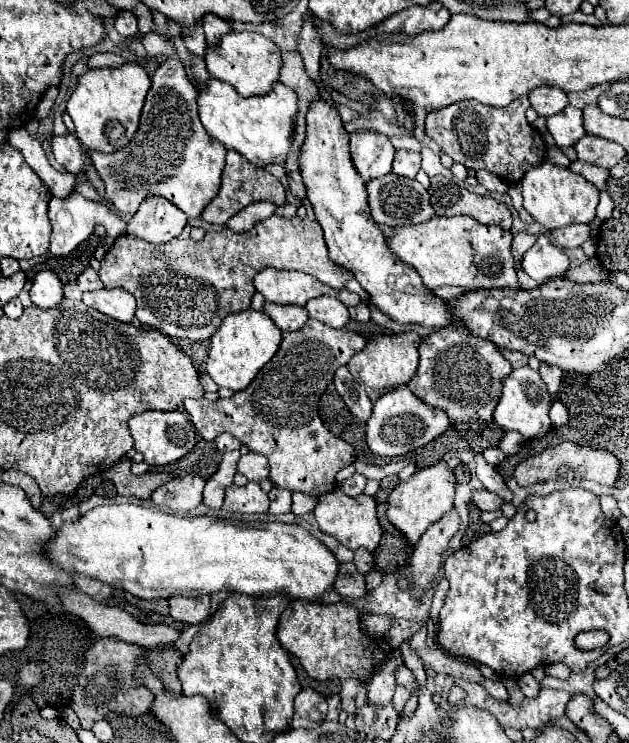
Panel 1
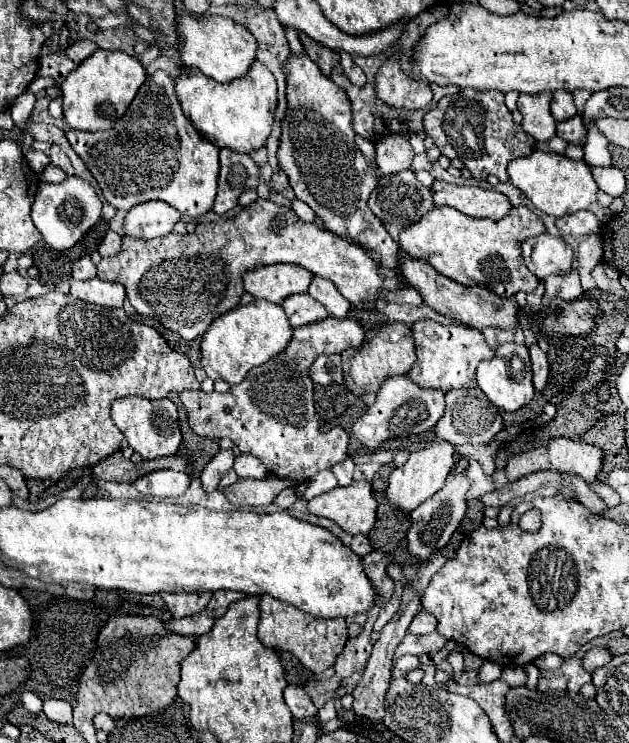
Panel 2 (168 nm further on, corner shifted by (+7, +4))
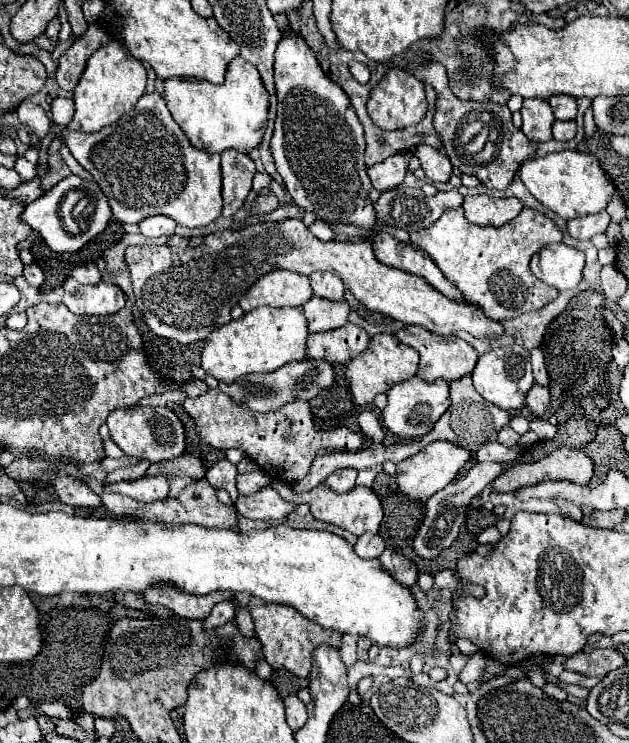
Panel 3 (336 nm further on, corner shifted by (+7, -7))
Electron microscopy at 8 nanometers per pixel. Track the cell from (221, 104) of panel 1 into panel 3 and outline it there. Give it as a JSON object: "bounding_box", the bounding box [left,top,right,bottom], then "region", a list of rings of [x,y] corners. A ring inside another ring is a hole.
{"bounding_box":[163,57,269,153],"region":[[[243,57],[229,63],[225,81],[221,85],[201,79],[197,81],[171,77],[165,81],[163,97],[173,119],[187,135],[189,143],[207,153],[221,153],[225,149],[247,153],[255,149],[263,139],[269,113],[269,93],[263,87],[257,69]]]}

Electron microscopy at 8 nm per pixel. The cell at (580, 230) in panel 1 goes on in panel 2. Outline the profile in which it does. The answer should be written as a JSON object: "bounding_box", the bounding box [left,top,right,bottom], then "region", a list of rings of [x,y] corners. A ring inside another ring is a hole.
{"bounding_box":[555,210,599,236],"region":[[[587,210],[563,216],[555,224],[563,236],[589,236],[589,234],[599,232],[597,216],[593,212],[587,212]]]}

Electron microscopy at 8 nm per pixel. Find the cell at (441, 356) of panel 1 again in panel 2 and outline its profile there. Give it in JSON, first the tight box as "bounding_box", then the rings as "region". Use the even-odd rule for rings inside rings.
{"bounding_box":[409,320,493,392],"region":[[[419,320],[411,326],[415,346],[417,346],[417,362],[413,364],[409,378],[415,380],[417,386],[427,390],[443,390],[451,392],[457,388],[475,388],[475,368],[481,360],[491,360],[493,350],[487,346],[483,334],[475,328],[467,326],[443,326],[433,320]]]}

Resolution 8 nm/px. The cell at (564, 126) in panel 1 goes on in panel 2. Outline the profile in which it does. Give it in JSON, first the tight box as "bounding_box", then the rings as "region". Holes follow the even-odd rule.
{"bounding_box":[551,90,577,122],"region":[[[557,90],[557,92],[553,92],[551,114],[553,114],[555,122],[569,120],[569,118],[573,118],[573,116],[577,114],[577,108],[575,108],[575,102],[573,102],[573,96],[571,96],[567,90]]]}

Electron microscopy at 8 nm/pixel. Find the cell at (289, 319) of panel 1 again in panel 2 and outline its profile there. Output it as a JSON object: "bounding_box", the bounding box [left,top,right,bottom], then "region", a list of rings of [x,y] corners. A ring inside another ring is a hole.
{"bounding_box":[281,294,329,328],"region":[[[293,294],[281,302],[281,308],[289,316],[289,322],[293,328],[323,320],[329,316],[327,310],[317,300],[313,300],[309,294]]]}

